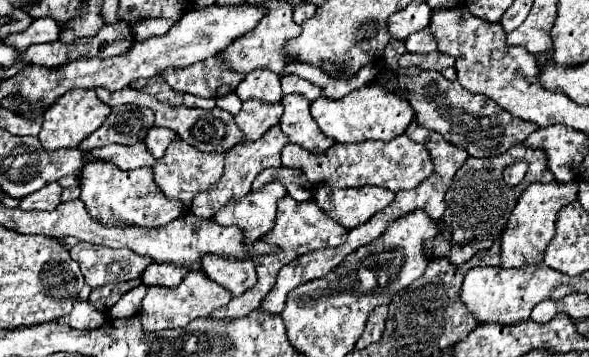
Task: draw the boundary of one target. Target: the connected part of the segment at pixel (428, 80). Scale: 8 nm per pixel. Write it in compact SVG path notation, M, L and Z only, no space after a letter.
M423 71L417 77L397 77L399 87L407 89L407 101L415 109L419 125L441 133L449 143L463 147L471 157L491 157L501 155L509 147L527 139L539 127L531 121L515 119L507 111L499 109L493 99L483 95L473 95L463 89L457 81L447 81L437 71Z

